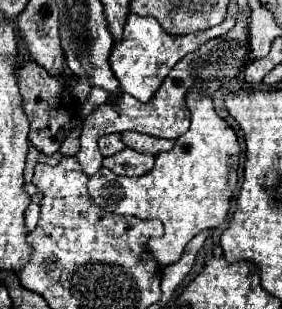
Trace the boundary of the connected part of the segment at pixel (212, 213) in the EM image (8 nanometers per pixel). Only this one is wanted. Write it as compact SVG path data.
M193 90L187 94L187 106L191 112L189 130L177 138L169 152L155 158L151 172L141 178L127 178L115 176L111 170L101 168L87 182L93 202L107 212L135 218L157 218L163 222L165 234L147 241L149 254L161 268L175 264L187 242L203 228L217 228L223 224L237 186L241 148L233 128L215 112L209 96Z

